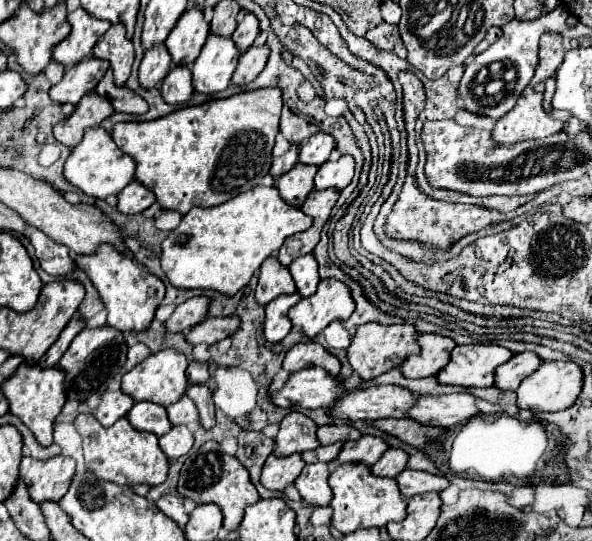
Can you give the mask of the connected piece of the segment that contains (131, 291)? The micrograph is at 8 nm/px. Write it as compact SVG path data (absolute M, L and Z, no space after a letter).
M100 245L92 255L78 255L76 265L86 271L94 287L100 293L100 299L108 311L108 325L120 331L144 331L150 327L158 305L164 299L164 283L154 277L142 263L134 263L130 255L116 253L110 245Z

